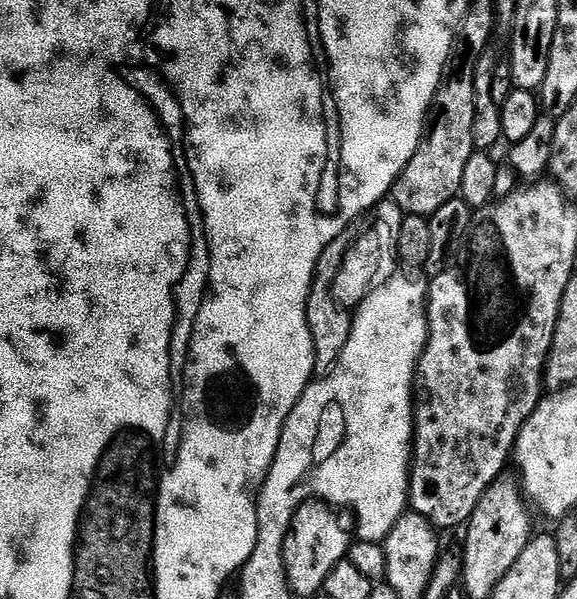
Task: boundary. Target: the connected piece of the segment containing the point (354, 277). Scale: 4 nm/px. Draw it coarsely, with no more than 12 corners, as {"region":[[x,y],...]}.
{"region":[[392,200],[374,207],[330,289],[357,308],[391,273],[404,221]]}

